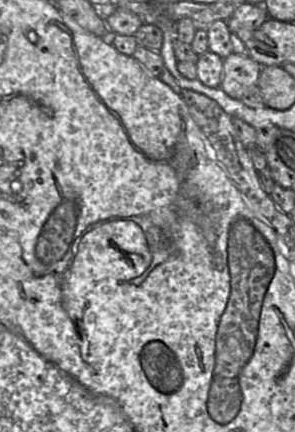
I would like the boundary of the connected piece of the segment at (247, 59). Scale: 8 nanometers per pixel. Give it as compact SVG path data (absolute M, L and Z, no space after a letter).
M231 53L223 59L220 88L233 99L240 100L257 81L262 66L250 56Z

